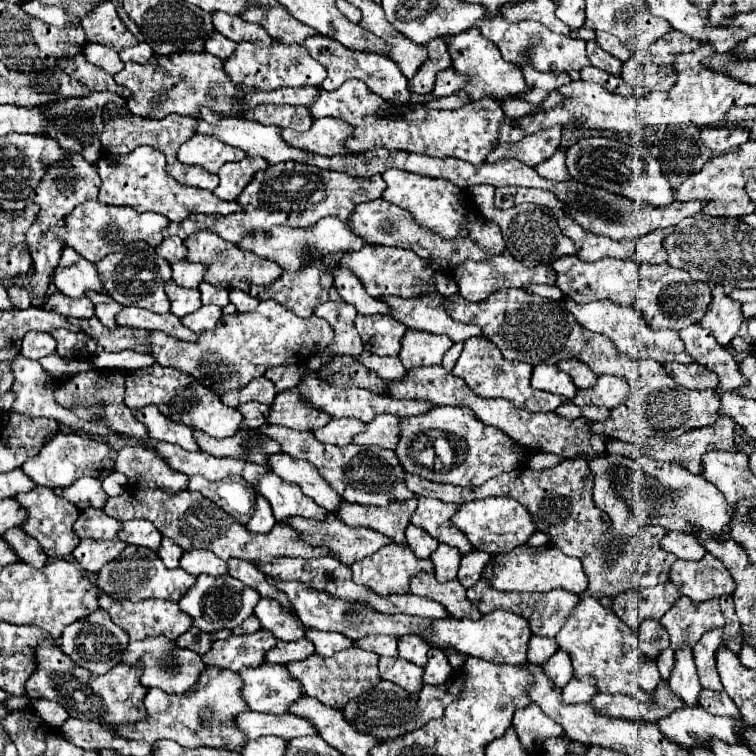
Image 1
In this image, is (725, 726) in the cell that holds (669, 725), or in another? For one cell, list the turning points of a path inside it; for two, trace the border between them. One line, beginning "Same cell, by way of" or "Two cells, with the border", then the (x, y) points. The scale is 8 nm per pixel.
Same cell, by way of (697, 726)

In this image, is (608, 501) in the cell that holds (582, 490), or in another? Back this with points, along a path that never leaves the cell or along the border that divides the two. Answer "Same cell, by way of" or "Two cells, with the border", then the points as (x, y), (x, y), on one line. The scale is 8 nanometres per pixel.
Two cells, with the border (588, 458), (588, 466), (594, 477), (593, 499), (598, 508), (601, 508), (606, 514), (610, 515), (611, 535), (617, 538), (630, 535)

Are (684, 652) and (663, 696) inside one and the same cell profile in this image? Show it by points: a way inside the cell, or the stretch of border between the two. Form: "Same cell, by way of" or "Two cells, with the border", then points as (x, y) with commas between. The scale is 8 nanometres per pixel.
Two cells, with the border (668, 681), (668, 686), (670, 687), (670, 690), (685, 704), (685, 707)

